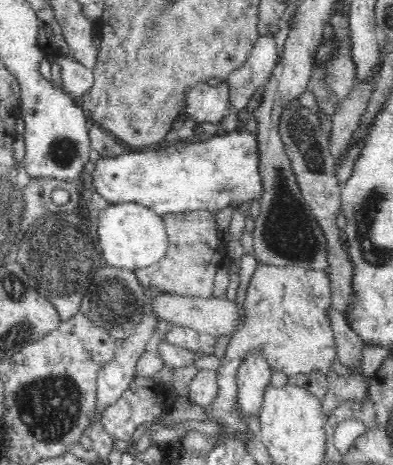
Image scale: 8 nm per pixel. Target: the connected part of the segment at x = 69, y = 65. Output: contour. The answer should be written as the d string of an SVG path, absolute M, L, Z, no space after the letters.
M67 54L57 57L47 57L49 63L57 63L61 67L61 87L64 91L74 98L80 98L85 95L85 91L92 86L93 71L80 65L75 59L72 59Z

